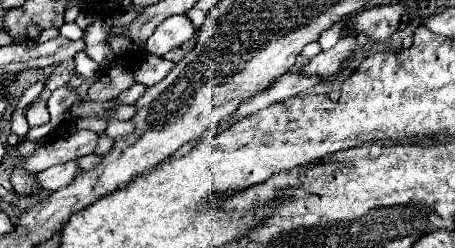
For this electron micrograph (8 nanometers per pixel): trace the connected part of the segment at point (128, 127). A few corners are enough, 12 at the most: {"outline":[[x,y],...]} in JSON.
{"outline":[[111,120],[105,134],[113,140],[135,132],[133,120]]}

